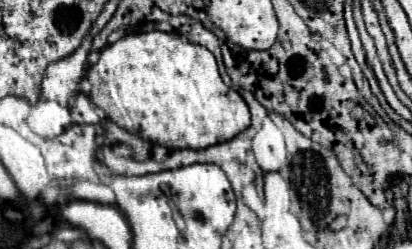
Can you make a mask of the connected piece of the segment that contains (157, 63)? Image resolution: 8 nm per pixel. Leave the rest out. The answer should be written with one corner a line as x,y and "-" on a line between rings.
148,30
122,36
118,42
100,52
98,62
90,66
86,78
92,84
90,100
102,108
112,122
152,144
162,144
170,150
206,150
214,144
232,140
250,126
248,104
236,90
222,82
214,56
204,46
180,38
176,32
168,34
160,30

